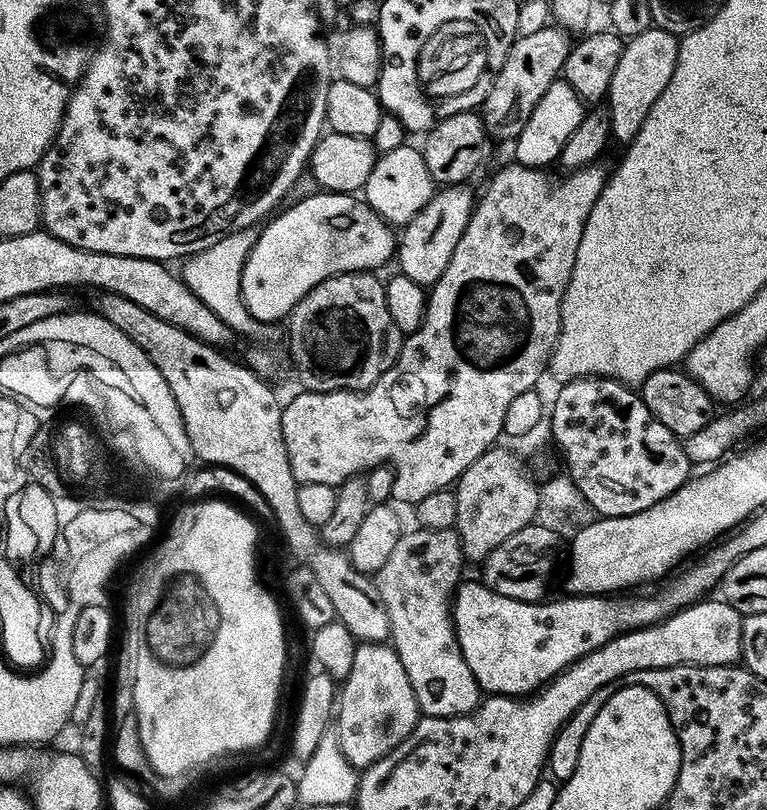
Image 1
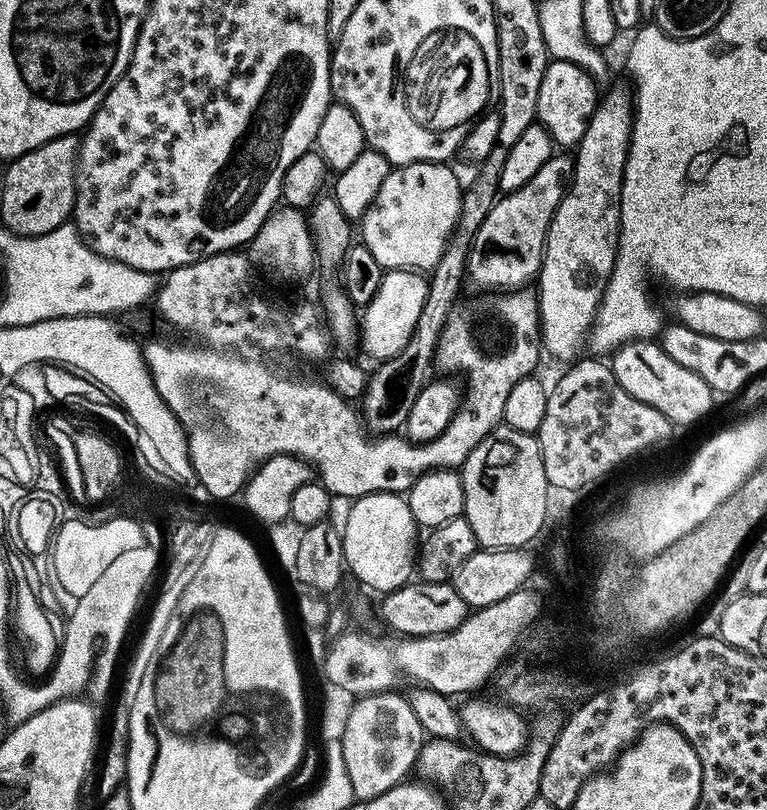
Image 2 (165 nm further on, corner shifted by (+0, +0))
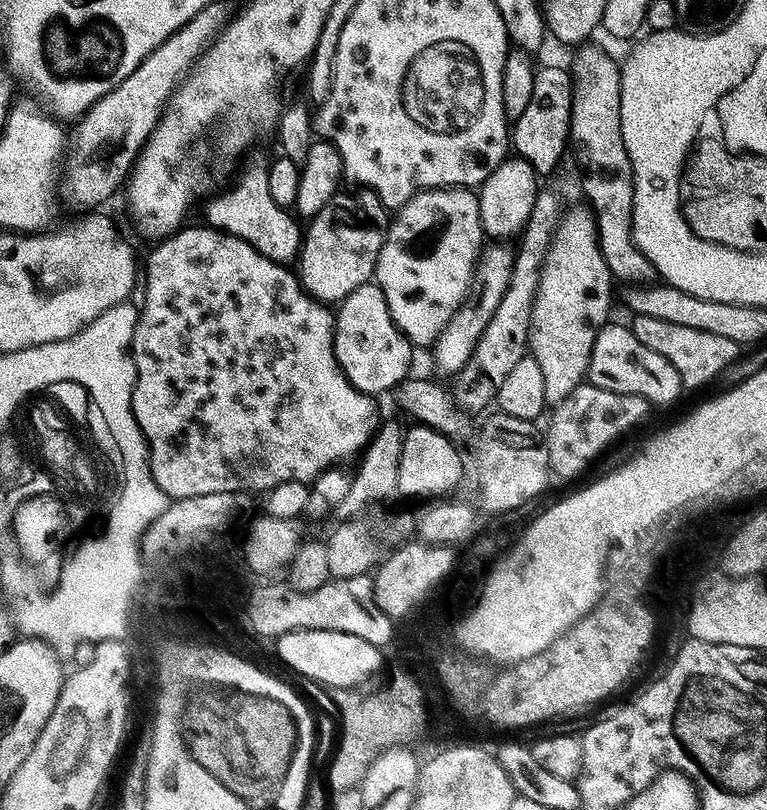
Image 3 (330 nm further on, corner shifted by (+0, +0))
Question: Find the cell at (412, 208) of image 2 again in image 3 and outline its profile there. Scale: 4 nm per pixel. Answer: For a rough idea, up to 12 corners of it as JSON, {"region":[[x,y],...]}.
{"region":[[471,188],[389,223],[374,283],[413,346],[461,311],[485,247]]}

